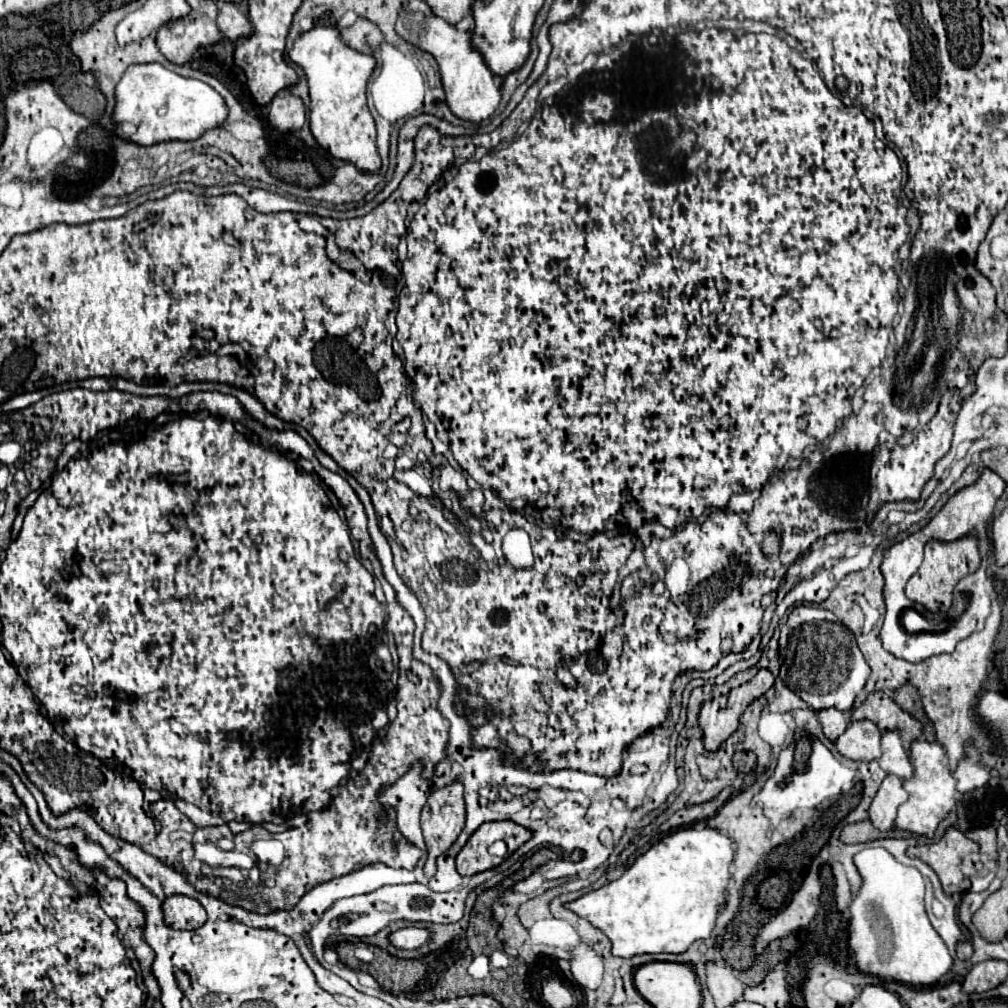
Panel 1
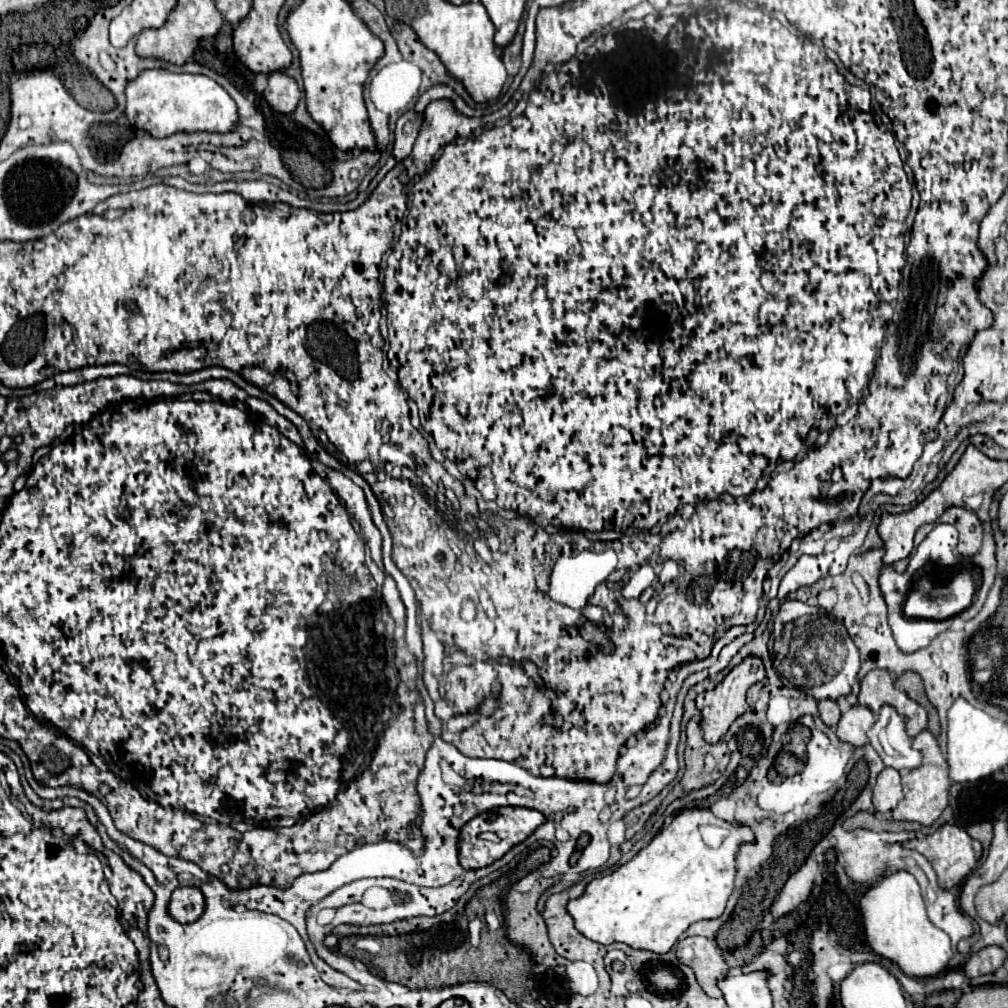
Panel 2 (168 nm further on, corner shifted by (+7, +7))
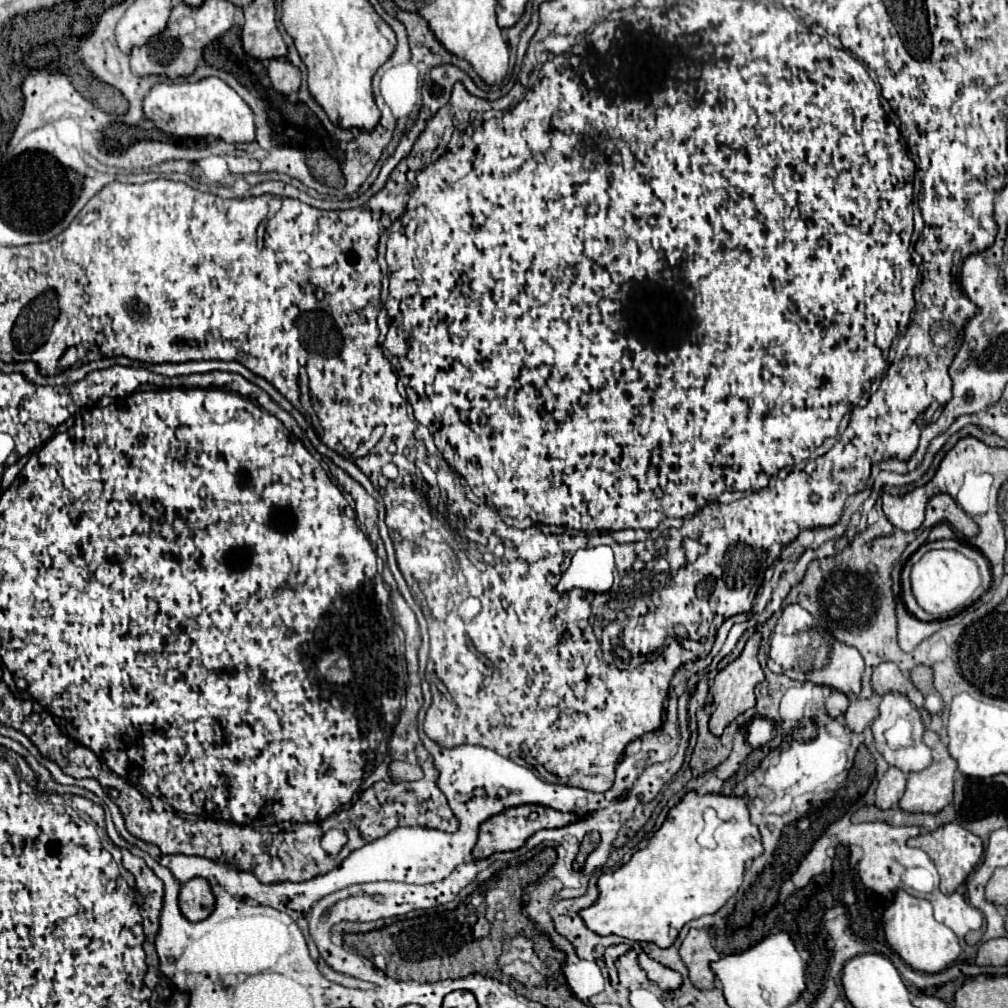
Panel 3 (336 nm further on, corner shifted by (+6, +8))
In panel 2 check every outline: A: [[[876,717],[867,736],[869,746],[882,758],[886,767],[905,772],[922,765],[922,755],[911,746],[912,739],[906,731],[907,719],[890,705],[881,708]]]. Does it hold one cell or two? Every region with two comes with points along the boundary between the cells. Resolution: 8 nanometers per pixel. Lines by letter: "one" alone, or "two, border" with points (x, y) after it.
A: one

